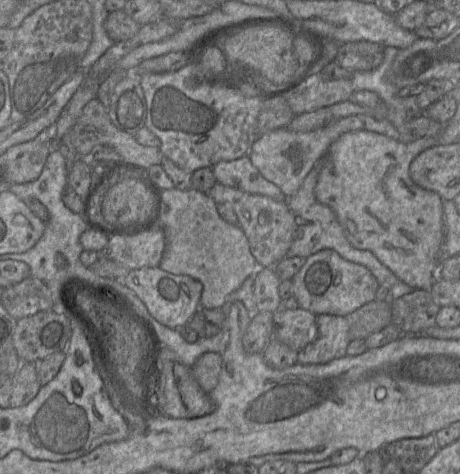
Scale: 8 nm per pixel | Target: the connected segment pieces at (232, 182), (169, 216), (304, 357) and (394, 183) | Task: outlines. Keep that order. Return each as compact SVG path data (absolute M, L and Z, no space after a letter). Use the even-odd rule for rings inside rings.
M249 156L232 161L221 161L212 167L216 182L239 189L249 194L270 197L276 201L286 201L287 197L272 182L266 180L251 163Z
M189 188L162 190L159 226L165 235L165 249L159 267L174 275L187 275L201 282L203 286L200 308L221 308L227 298L250 276L254 276L259 266L250 251L249 242L240 226L232 225L222 219L215 201L208 193Z
M323 314L316 316L317 336L298 352L302 365L326 364L346 355L351 341L348 317Z
M366 129L346 132L320 161L314 189L316 200L332 209L353 247L372 252L399 281L420 290L430 290L438 278L444 201L412 181L410 165L422 151L436 145L434 137L404 143Z

